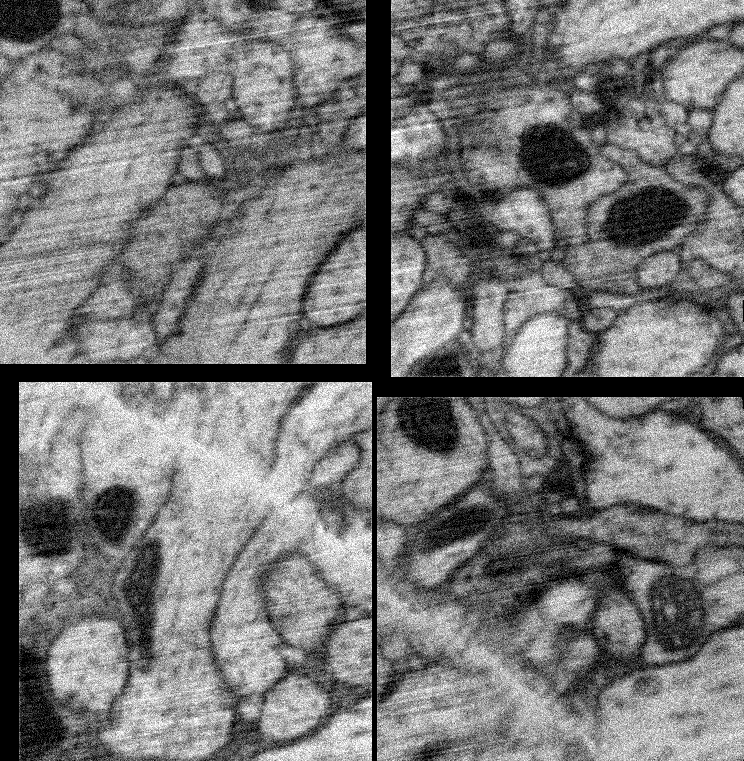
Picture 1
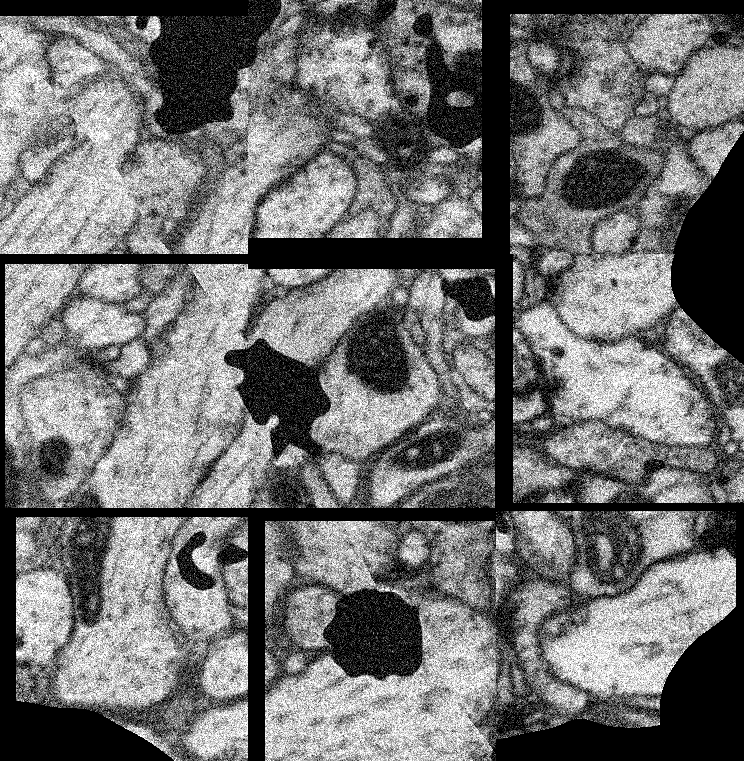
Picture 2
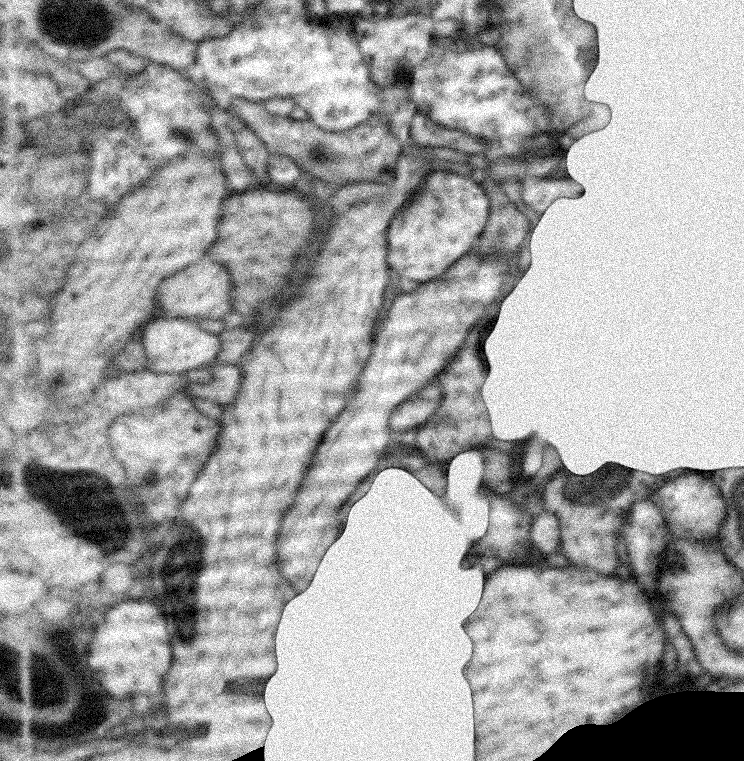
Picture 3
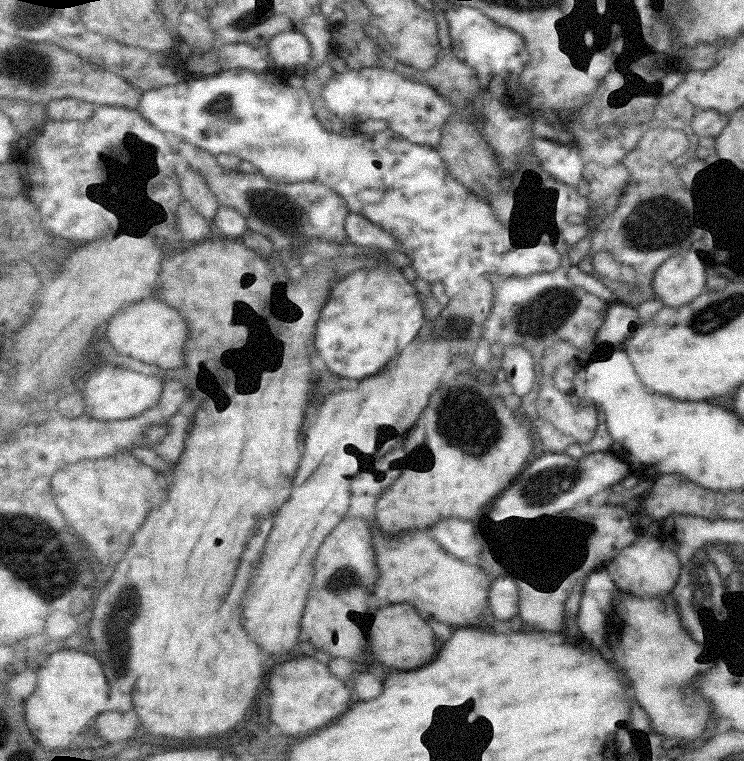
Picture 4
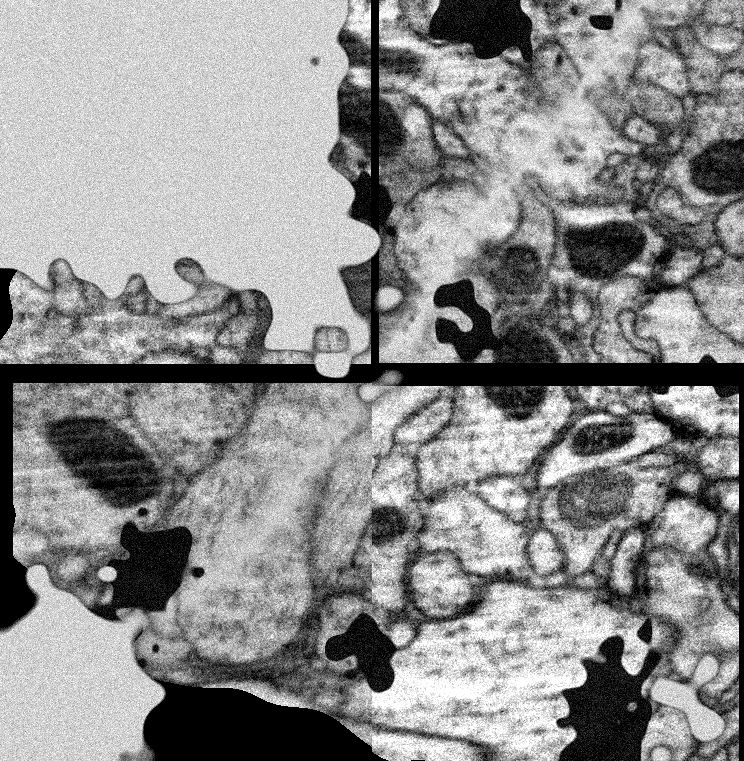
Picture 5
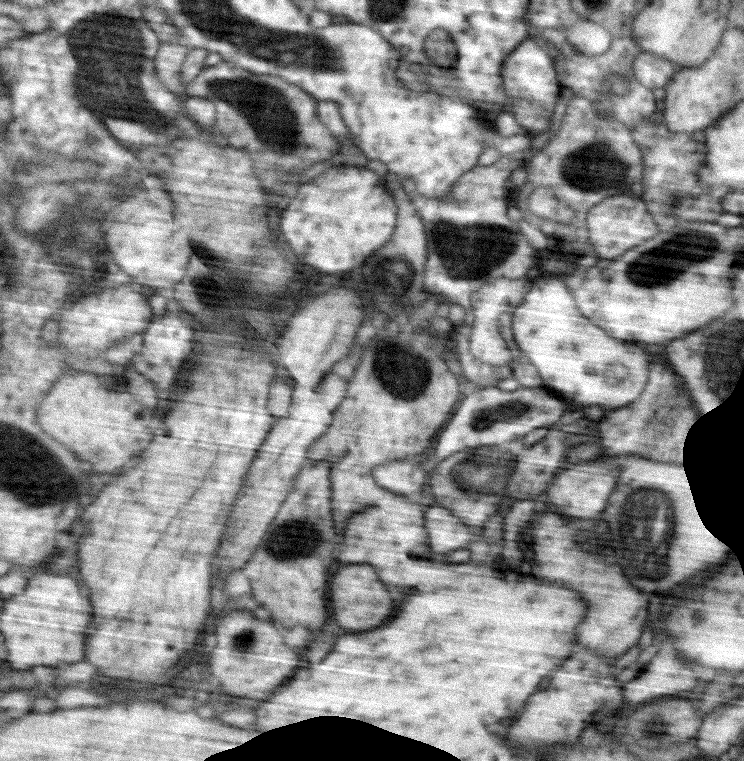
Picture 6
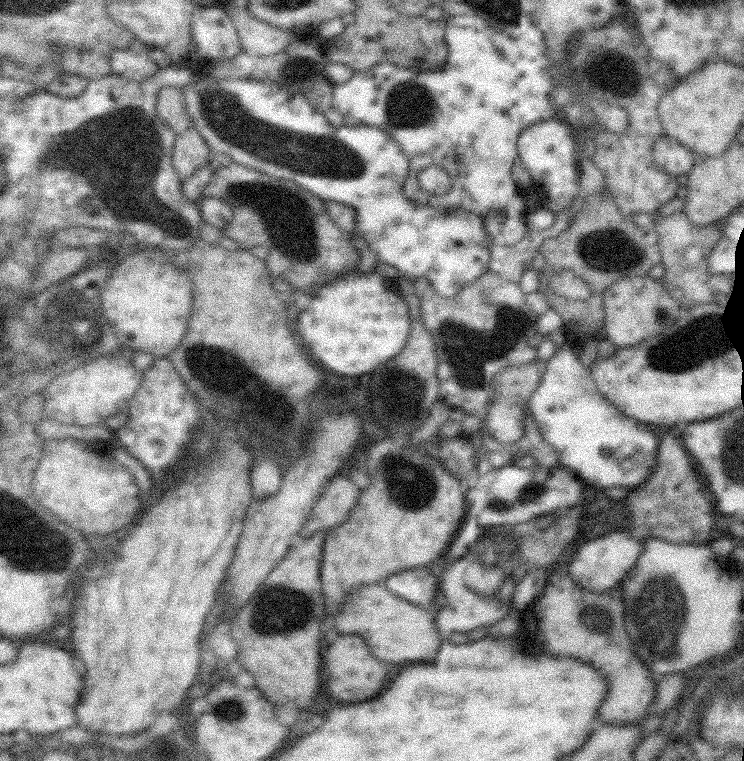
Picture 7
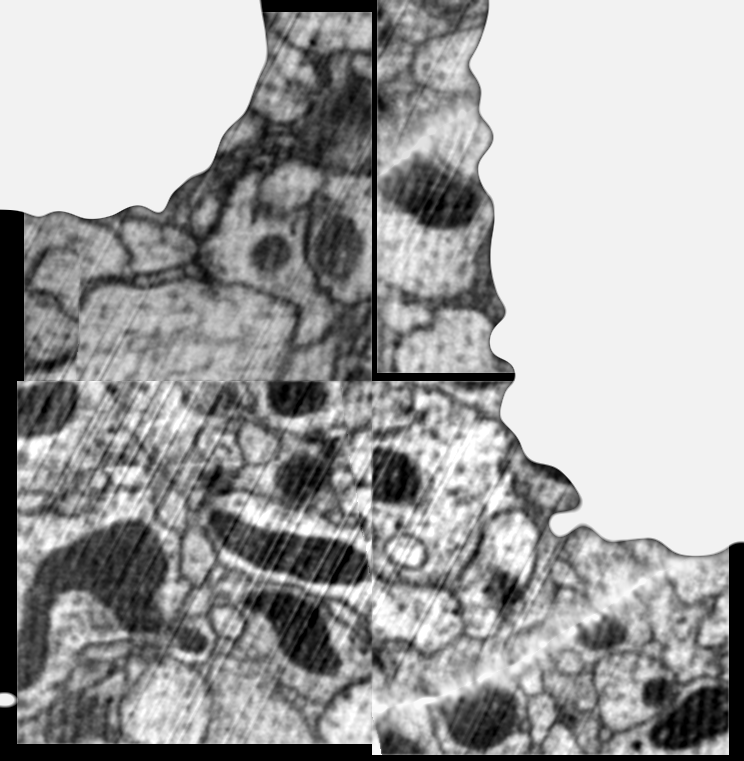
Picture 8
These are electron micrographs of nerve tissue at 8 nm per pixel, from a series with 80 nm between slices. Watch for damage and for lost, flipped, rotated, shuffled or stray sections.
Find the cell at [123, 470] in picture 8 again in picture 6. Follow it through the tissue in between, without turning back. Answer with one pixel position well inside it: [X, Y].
[249, 19]

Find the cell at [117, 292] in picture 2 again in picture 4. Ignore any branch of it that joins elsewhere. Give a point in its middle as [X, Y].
[153, 332]

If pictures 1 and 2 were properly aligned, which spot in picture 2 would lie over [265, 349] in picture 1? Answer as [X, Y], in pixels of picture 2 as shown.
[236, 303]

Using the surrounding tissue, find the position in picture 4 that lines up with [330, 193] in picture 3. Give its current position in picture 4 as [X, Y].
[279, 245]

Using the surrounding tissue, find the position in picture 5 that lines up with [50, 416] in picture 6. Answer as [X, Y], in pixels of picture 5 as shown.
[142, 413]

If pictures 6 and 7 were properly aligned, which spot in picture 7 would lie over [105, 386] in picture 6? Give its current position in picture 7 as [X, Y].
[96, 452]

